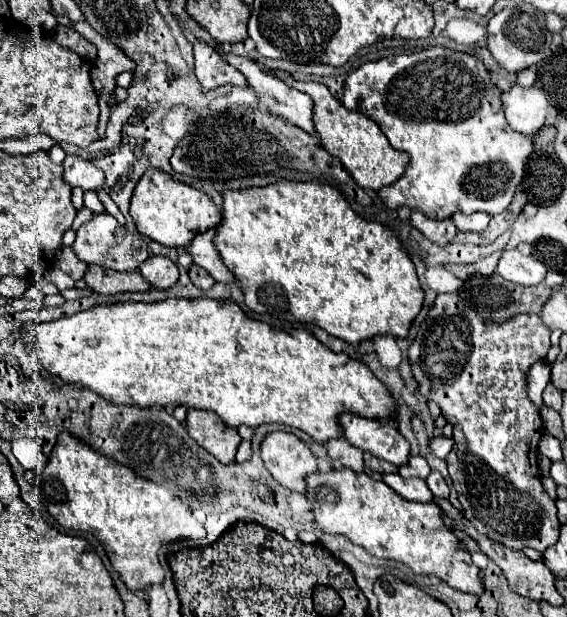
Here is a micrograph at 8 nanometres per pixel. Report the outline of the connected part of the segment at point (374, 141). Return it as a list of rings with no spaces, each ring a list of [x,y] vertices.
[[[271,69],[269,73],[279,75],[279,79],[283,79],[287,85],[307,93],[313,101],[315,101],[315,113],[313,113],[313,123],[315,129],[323,141],[323,147],[335,155],[345,169],[351,173],[351,177],[355,179],[355,183],[363,189],[373,189],[379,191],[391,183],[395,183],[401,173],[407,167],[407,159],[409,155],[403,151],[397,151],[389,145],[387,137],[383,135],[383,131],[379,129],[379,125],[369,119],[367,115],[359,113],[359,111],[349,111],[343,107],[341,101],[337,101],[331,91],[321,85],[321,83],[301,83],[301,81],[293,81],[293,77],[281,69]]]

